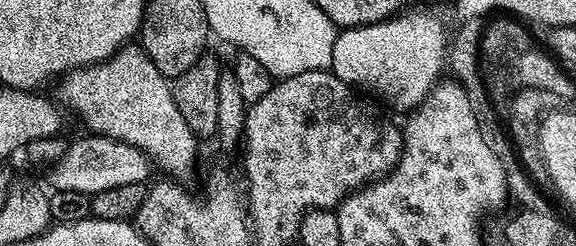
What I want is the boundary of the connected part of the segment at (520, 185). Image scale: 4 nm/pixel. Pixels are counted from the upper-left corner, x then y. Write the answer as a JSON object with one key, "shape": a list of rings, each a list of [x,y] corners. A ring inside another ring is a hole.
{"shape":[[[469,16],[464,18],[459,24],[461,24],[457,31],[454,30],[452,37],[450,38],[450,45],[447,50],[447,67],[452,75],[452,78],[457,81],[464,90],[467,91],[467,97],[471,102],[471,107],[475,108],[477,113],[477,122],[480,123],[480,133],[483,135],[484,143],[487,147],[491,147],[494,154],[496,154],[500,161],[503,163],[504,174],[507,175],[507,187],[511,201],[515,201],[521,209],[529,210],[535,213],[535,215],[547,215],[552,216],[553,209],[544,193],[537,185],[532,181],[522,168],[519,160],[516,158],[516,152],[514,146],[509,144],[506,132],[501,126],[499,128],[499,121],[495,115],[496,108],[489,99],[489,95],[485,89],[484,77],[481,76],[481,36],[484,33],[485,19],[481,16]]]}

